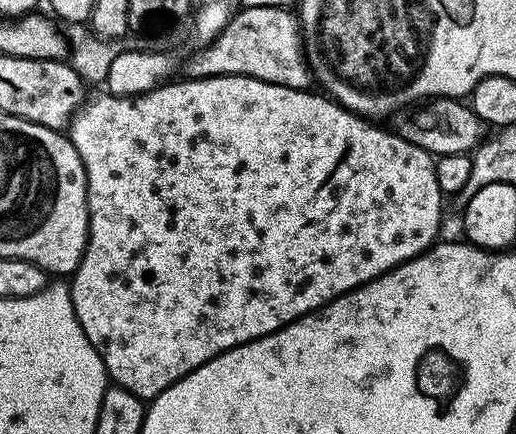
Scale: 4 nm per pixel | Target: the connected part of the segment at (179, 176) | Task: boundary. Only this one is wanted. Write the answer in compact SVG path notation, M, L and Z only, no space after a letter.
M224 74L218 78L189 78L184 80L185 82L177 81L170 80L155 87L154 90L149 90L145 94L137 94L133 98L124 98L108 92L101 92L98 98L90 97L82 105L81 109L73 115L73 120L67 127L67 137L79 152L81 163L85 169L87 192L89 193L89 239L85 245L81 263L77 265L76 270L71 275L75 316L83 328L83 332L87 332L87 340L91 340L91 344L95 344L95 352L99 352L99 356L105 365L105 373L111 379L112 385L121 386L127 392L131 392L143 400L152 400L159 397L163 391L171 388L171 384L175 384L195 368L207 364L207 360L211 360L231 348L242 346L244 342L250 342L280 330L282 326L293 322L297 318L302 318L304 314L309 314L311 311L325 306L331 300L335 300L371 280L382 278L389 270L401 266L404 262L410 262L413 258L418 258L438 241L439 235L437 233L441 230L441 201L443 201L443 195L439 188L439 180L435 178L437 163L434 155L428 154L427 151L415 144L411 144L392 129L389 129L390 131L380 130L377 127L380 125L362 118L360 114L351 113L346 106L339 105L338 102L334 102L332 98L324 93L316 92L317 94L312 94L312 89L309 88L296 90L290 86L271 84L258 78L244 78L242 74Z

